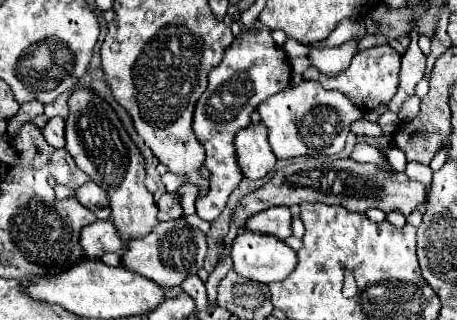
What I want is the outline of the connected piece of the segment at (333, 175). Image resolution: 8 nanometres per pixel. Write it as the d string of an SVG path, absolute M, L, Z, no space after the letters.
M302 158L294 164L274 172L274 176L258 190L250 192L236 208L232 216L230 232L224 240L234 240L238 236L238 226L250 214L258 214L270 206L292 206L302 202L324 202L324 204L340 204L352 212L364 214L368 208L380 208L384 212L400 210L402 214L410 214L414 208L424 204L428 188L420 182L412 182L404 172L386 172L374 164L358 164L350 158L342 160L320 160L320 158Z

